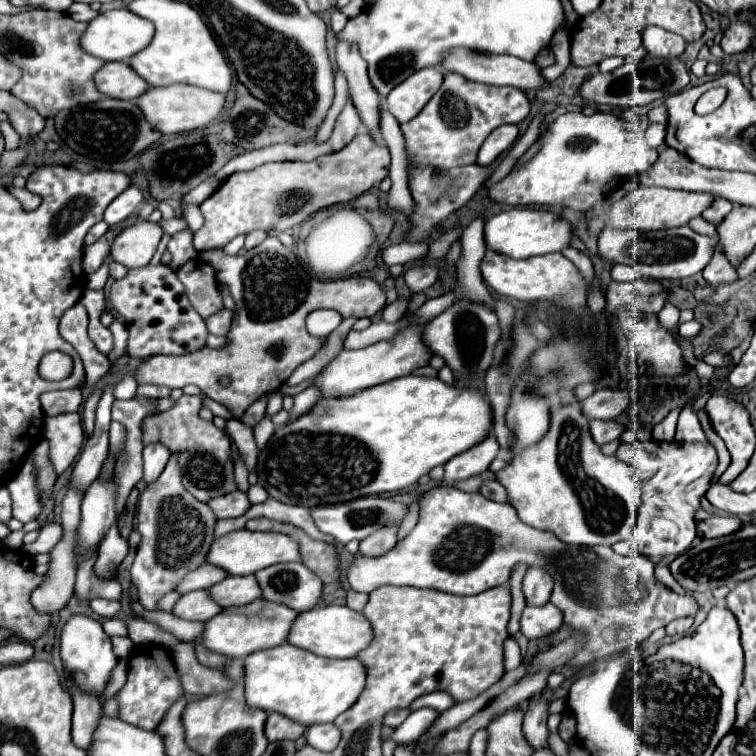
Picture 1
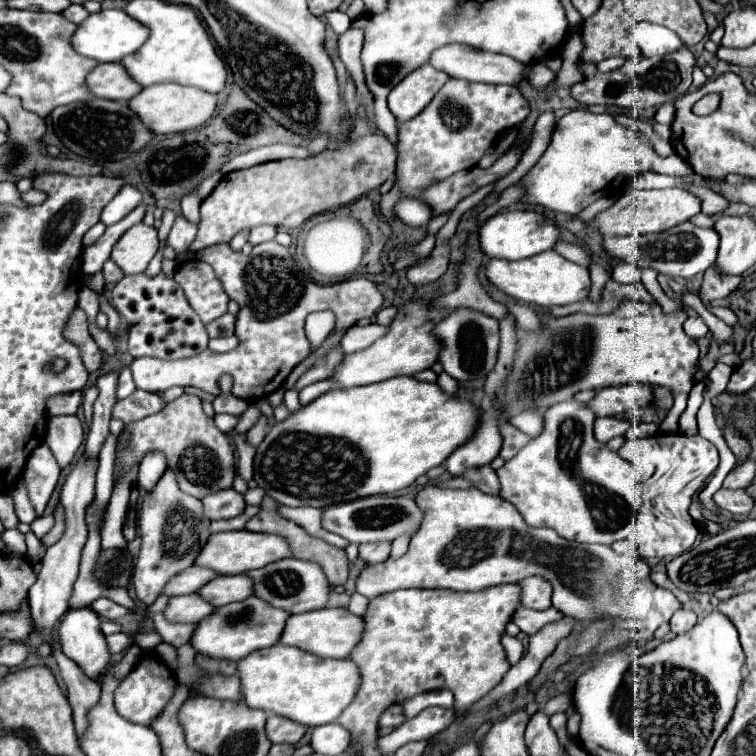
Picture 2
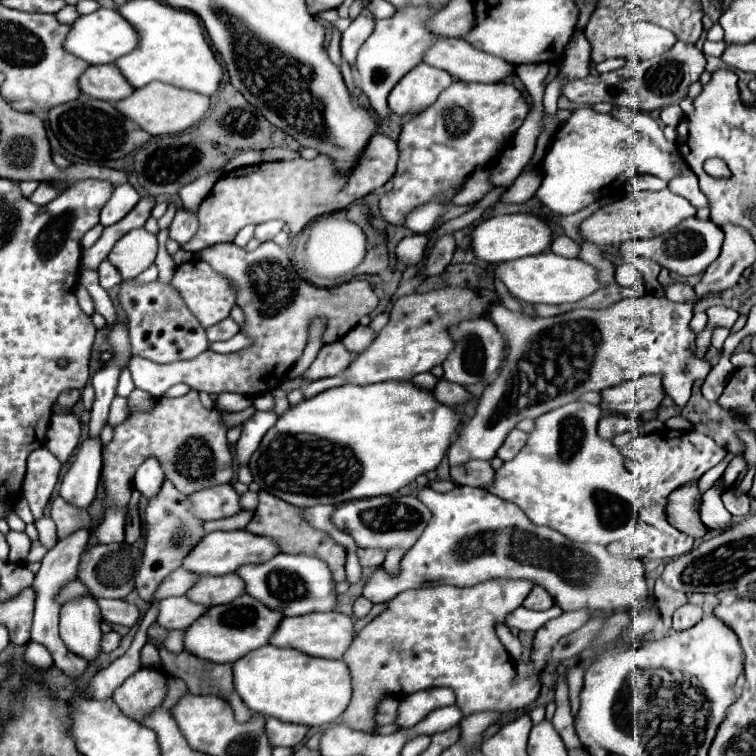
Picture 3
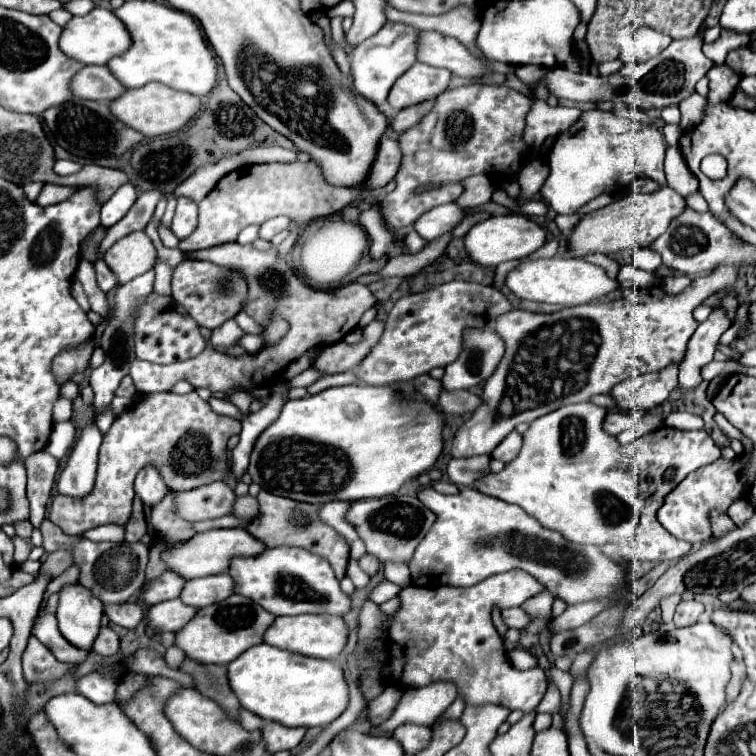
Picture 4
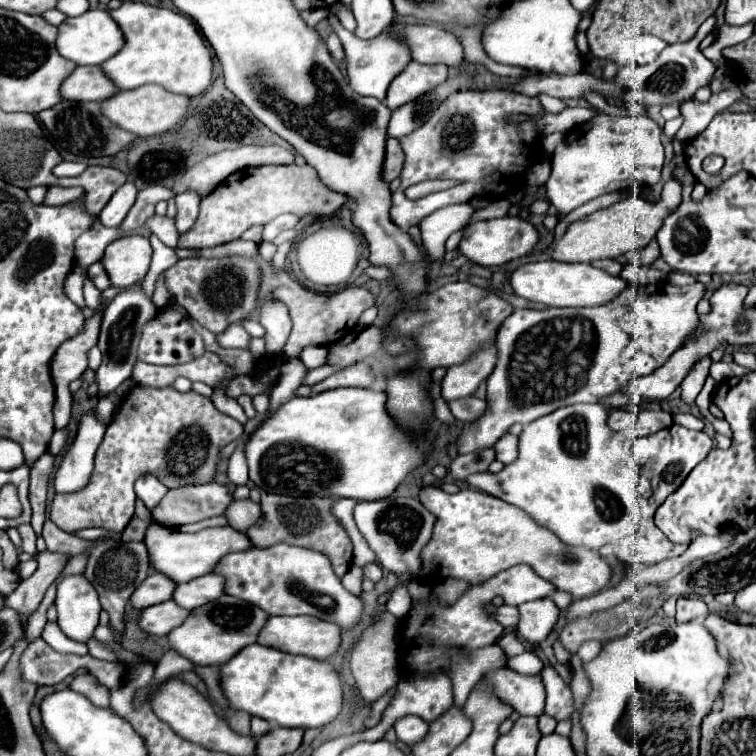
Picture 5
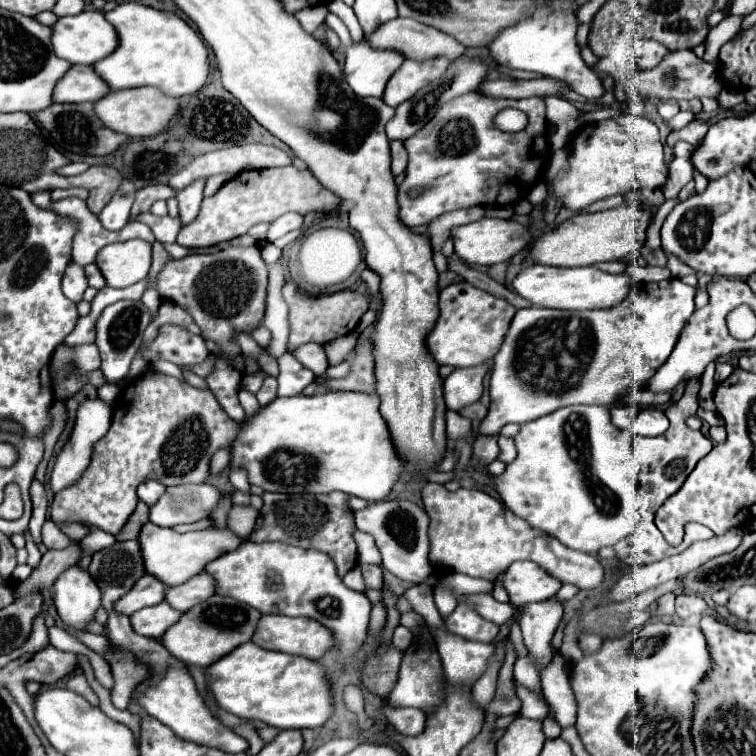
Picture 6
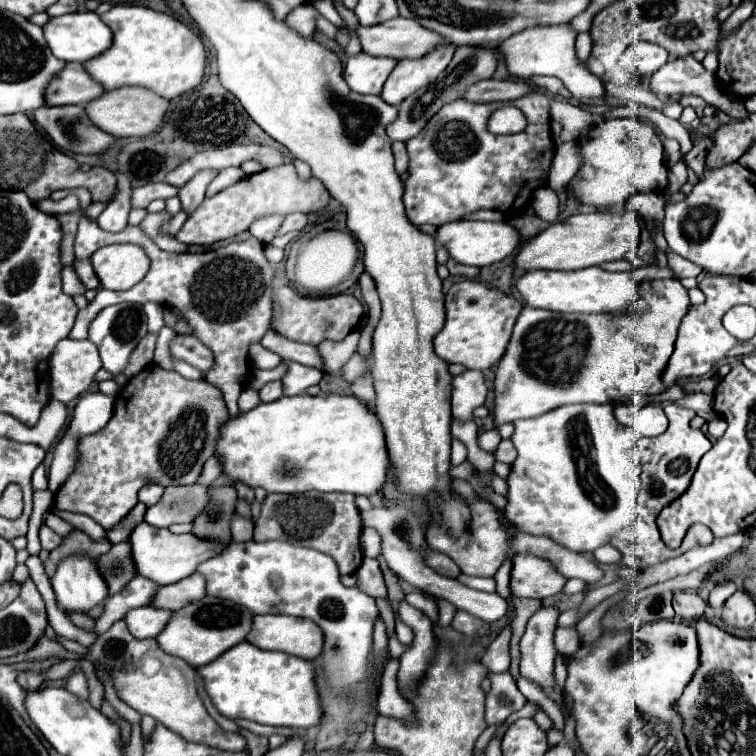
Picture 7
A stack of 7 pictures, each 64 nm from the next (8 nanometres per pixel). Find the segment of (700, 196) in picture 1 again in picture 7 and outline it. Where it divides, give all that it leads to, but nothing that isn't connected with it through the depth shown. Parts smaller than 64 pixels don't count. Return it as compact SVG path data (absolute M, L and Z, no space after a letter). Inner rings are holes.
M684 158L670 168L668 180L670 180L668 182L668 194L678 192L686 184L686 180L688 180L688 164L686 164ZM626 208L624 212L592 212L576 214L570 220L554 222L530 242L526 242L516 256L514 264L522 270L580 270L588 266L598 266L602 262L620 260L630 250L638 248L642 234L642 220L636 210Z

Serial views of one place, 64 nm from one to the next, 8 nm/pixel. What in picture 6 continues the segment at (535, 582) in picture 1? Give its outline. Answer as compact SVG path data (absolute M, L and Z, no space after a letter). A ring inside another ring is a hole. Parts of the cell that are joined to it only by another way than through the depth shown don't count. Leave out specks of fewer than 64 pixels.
M556 600L532 602L524 604L520 616L520 630L524 638L524 646L528 648L528 656L542 668L546 668L552 660L552 636L562 620L562 604Z

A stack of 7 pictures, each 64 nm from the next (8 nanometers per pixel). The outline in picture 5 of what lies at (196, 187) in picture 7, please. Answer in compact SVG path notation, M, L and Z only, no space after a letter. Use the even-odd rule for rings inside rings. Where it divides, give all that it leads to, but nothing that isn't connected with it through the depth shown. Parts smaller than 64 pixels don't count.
M184 192L184 194L178 194L174 200L176 200L176 210L178 210L176 218L174 218L176 230L180 234L184 234L194 226L196 218L198 218L200 196L196 192Z

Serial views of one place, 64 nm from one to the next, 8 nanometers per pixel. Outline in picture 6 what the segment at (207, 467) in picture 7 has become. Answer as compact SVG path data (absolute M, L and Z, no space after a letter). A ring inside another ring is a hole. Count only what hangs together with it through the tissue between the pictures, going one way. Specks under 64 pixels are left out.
M222 448L220 452L216 452L212 456L212 474L218 474L226 468L226 464L230 464L230 450Z

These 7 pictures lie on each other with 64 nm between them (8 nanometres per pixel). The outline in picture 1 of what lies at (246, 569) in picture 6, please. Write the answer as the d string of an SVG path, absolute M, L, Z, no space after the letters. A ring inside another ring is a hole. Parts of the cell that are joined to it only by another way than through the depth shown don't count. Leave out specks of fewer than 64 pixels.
M302 562L268 566L264 570L258 570L256 578L266 600L288 604L288 608L296 612L306 612L314 608L322 598L322 580Z

